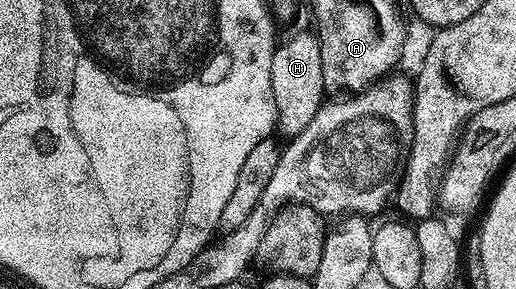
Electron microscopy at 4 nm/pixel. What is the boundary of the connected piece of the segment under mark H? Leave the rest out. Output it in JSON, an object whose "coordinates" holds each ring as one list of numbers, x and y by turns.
{"coordinates":[[314,31,301,32,292,40,287,40,276,47,271,56,271,100,275,103,275,123,278,131,284,132,287,138,301,134,309,122,313,122,313,114,324,103,325,89,321,78,321,50,319,49,319,37]]}

